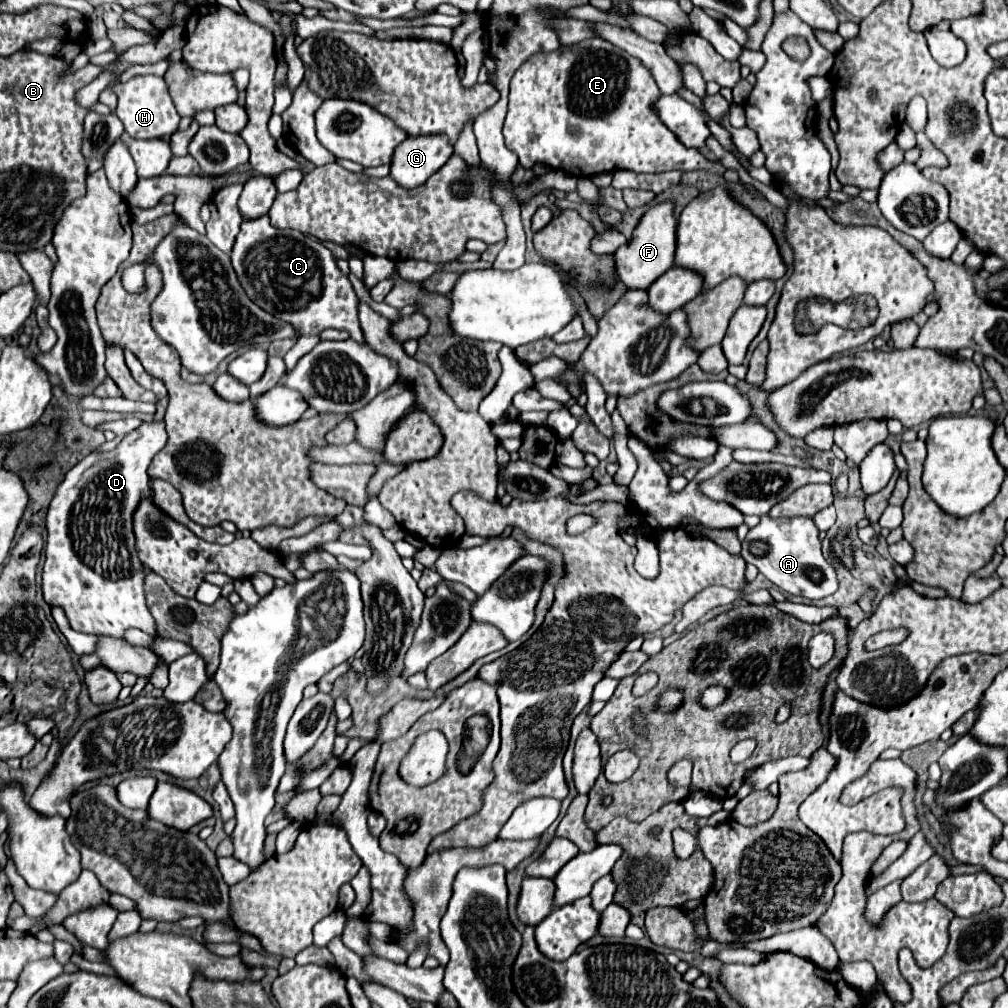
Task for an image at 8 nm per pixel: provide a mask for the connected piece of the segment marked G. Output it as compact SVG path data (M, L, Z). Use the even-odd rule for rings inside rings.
M442 133L406 137L394 151L390 165L390 177L406 187L414 189L434 175L454 153L450 139Z

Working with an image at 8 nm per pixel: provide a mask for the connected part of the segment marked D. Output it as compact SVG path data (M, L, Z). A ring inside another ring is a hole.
M142 423L132 431L114 451L90 453L60 483L46 515L46 563L42 571L44 599L52 607L64 609L68 623L74 631L122 637L126 629L140 629L148 635L156 633L154 617L148 611L144 597L144 565L136 555L136 537L132 529L132 517L138 503L150 495L150 477L146 473L152 457L166 445L164 423Z

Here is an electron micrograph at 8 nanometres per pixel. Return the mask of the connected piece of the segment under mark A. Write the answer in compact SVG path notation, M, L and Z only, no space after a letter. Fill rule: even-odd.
M764 515L760 525L748 531L742 543L742 557L746 563L756 565L758 571L782 591L806 599L822 599L832 595L838 589L838 577L834 567L824 559L820 547L822 545L818 539L818 529L812 519L806 517L772 519Z

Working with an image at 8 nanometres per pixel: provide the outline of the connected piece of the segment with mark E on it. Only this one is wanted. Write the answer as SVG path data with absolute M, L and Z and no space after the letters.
M602 37L586 39L576 45L562 45L552 53L532 55L530 61L526 61L512 77L508 115L504 121L506 147L518 155L518 161L524 169L532 169L540 163L578 179L618 169L636 173L664 173L670 169L704 169L710 173L724 173L724 165L714 165L706 161L698 149L684 147L678 137L660 123L656 111L656 101L660 95L662 93L658 91L650 71L646 71L638 59L626 55L626 51L614 47Z

